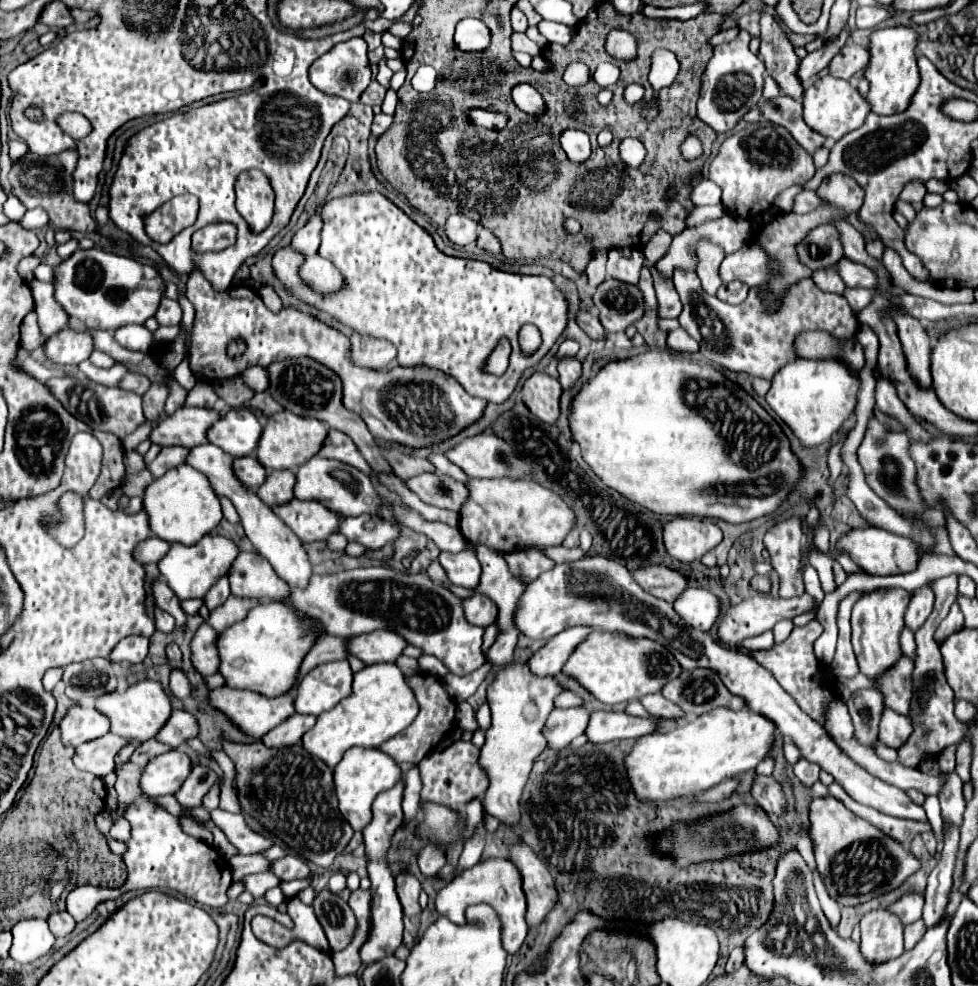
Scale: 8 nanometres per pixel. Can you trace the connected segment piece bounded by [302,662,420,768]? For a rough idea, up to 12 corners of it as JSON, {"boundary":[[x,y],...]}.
{"boundary":[[396,664],[354,674],[352,696],[304,734],[334,768],[348,748],[378,748],[420,706]]}

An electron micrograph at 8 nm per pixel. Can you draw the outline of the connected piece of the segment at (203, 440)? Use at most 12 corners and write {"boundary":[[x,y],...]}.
{"boundary":[[180,408],[160,420],[150,440],[160,446],[208,444],[220,414]]}

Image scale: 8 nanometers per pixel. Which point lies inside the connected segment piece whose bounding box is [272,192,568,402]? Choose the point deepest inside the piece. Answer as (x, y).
(447, 313)

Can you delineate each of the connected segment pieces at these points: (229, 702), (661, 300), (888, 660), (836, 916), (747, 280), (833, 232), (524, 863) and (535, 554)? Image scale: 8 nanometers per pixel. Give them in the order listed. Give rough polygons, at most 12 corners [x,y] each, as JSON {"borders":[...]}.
{"borders":[[[222,686],[210,692],[252,738],[296,714],[294,692],[266,698]],[[654,264],[658,318],[678,318],[682,302],[674,284],[662,278]],[[880,588],[852,608],[858,668],[876,680],[902,656],[912,592]],[[814,870],[814,886],[830,926],[840,924],[840,906],[828,896]],[[746,244],[728,254],[720,280],[762,286],[768,266],[764,250]],[[814,228],[798,246],[812,270],[844,258],[838,228]],[[526,844],[510,846],[524,880],[528,928],[558,902],[554,878]],[[538,550],[504,556],[512,574],[532,582],[552,562]]]}

